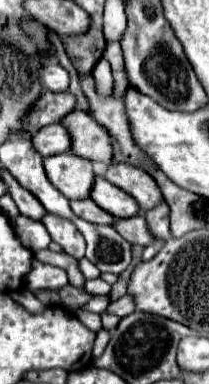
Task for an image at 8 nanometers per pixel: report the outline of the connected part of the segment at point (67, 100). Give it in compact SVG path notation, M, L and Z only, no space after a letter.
M45 91L43 95L39 95L39 103L35 103L35 107L31 107L31 115L27 115L27 119L23 119L23 127L27 127L27 131L35 133L45 125L59 123L61 117L65 117L73 107L75 107L75 97L71 93Z

